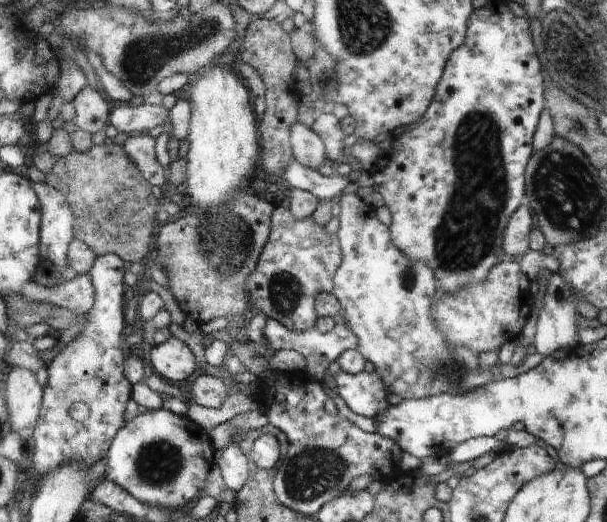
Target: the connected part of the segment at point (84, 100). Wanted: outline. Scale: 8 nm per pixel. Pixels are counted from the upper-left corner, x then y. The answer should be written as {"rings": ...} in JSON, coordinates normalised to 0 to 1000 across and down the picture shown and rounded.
{"rings":[[[143,151],[142,167],[120,190],[120,197],[124,199],[122,236],[132,247],[152,259],[175,249],[185,197],[171,184],[166,169],[148,165],[148,155]]]}

